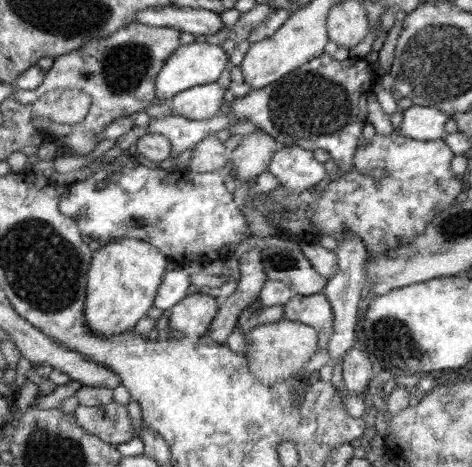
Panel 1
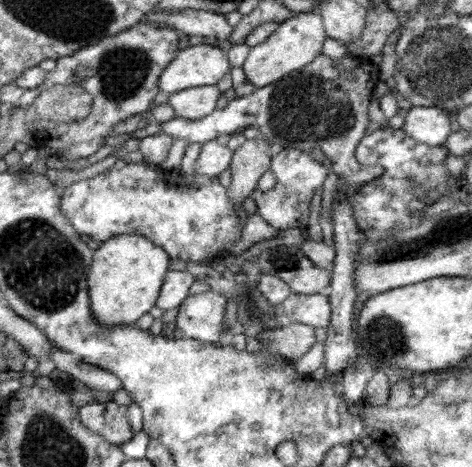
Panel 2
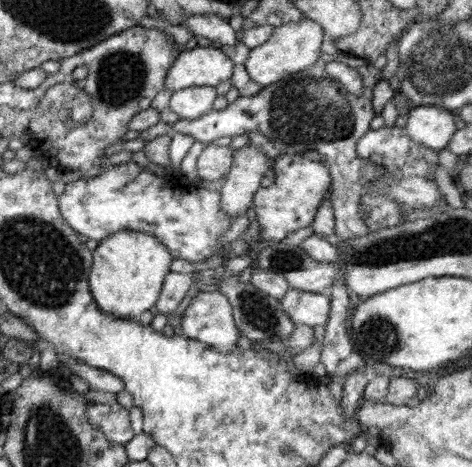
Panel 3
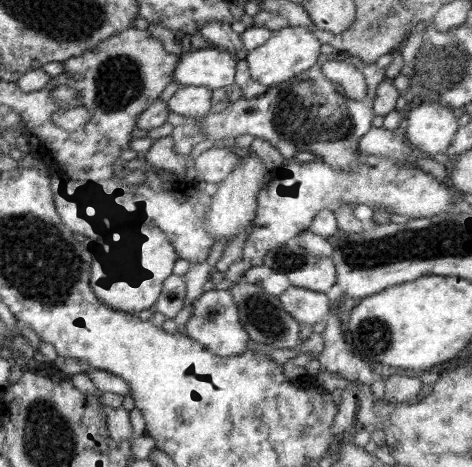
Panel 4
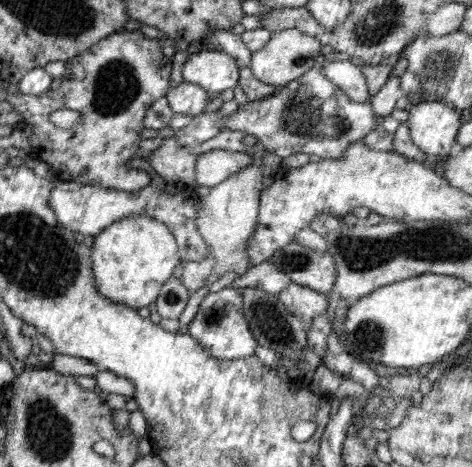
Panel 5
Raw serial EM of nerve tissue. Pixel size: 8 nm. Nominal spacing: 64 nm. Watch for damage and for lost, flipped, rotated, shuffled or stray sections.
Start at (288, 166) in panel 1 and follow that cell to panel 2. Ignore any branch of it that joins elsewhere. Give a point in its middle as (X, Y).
(287, 206)

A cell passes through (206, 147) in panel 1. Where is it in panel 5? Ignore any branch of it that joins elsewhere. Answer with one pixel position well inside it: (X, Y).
(214, 167)

